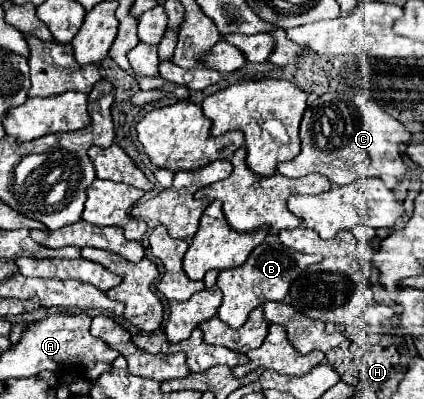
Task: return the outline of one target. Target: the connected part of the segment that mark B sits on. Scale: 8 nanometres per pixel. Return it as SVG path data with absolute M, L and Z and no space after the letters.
M269 234L265 238L265 242L261 246L257 246L247 262L239 268L229 268L229 270L223 270L219 274L219 290L223 292L223 302L219 306L219 312L217 316L227 322L231 328L239 328L245 324L249 312L261 304L265 304L267 300L275 300L275 302L281 302L287 294L289 294L289 288L293 284L293 280L313 262L319 262L321 256L309 256L309 254L303 254L303 252L297 252L293 248L287 248L279 242L279 236L277 234Z

